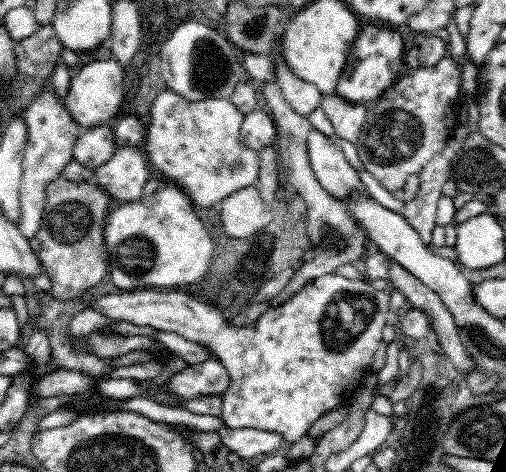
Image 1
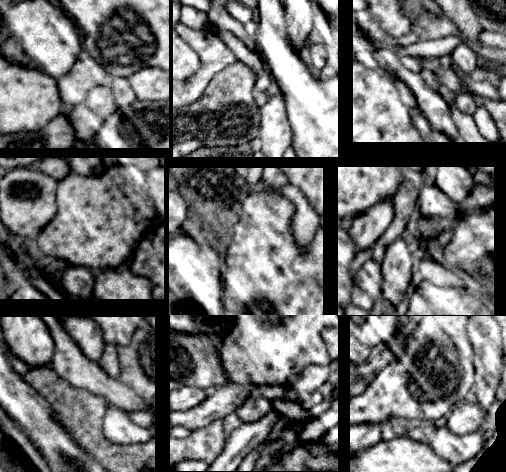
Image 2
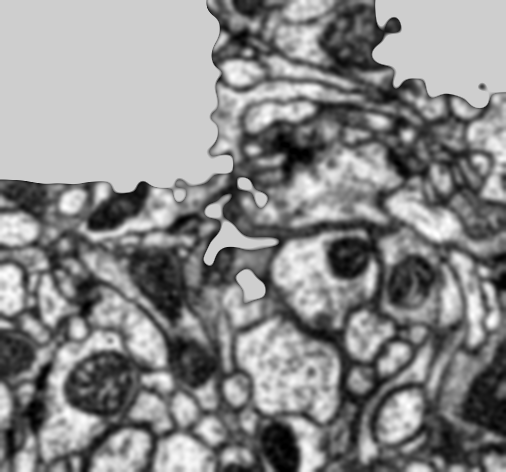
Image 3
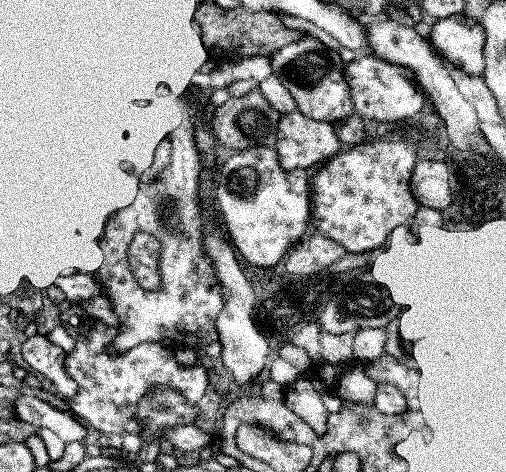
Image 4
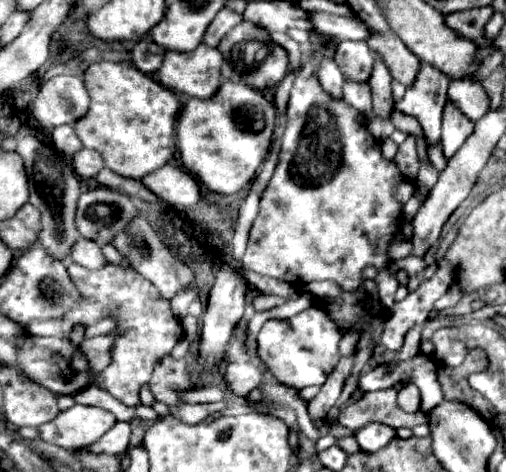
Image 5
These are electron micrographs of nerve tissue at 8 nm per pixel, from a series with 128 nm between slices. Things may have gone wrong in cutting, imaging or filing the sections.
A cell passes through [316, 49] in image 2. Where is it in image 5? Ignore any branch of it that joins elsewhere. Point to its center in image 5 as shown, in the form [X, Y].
[240, 379]

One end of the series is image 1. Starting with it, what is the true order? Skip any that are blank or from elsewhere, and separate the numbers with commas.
1, 3, 2, 5, 4

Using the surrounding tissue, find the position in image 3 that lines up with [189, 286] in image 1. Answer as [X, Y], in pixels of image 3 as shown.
[292, 222]

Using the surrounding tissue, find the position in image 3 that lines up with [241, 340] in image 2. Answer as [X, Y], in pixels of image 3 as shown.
[375, 223]

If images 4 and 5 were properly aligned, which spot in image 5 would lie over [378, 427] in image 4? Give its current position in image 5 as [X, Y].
[87, 345]

